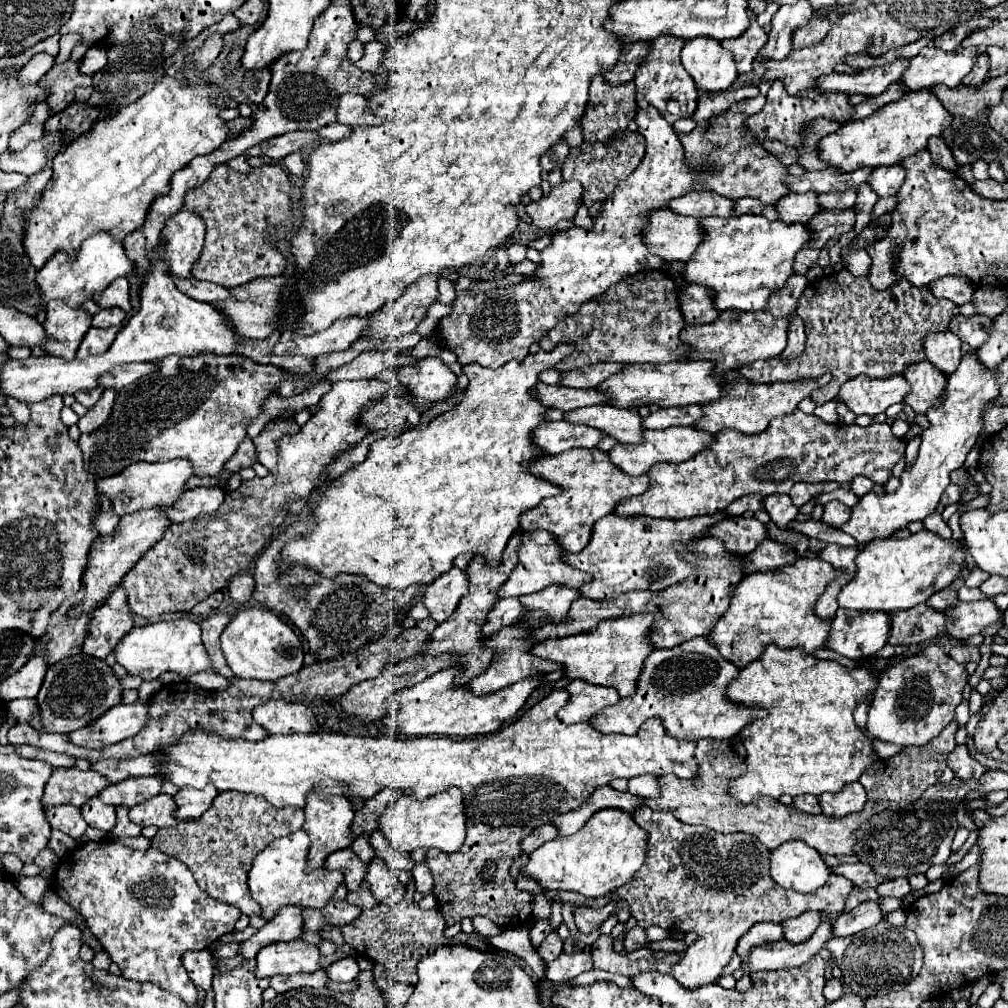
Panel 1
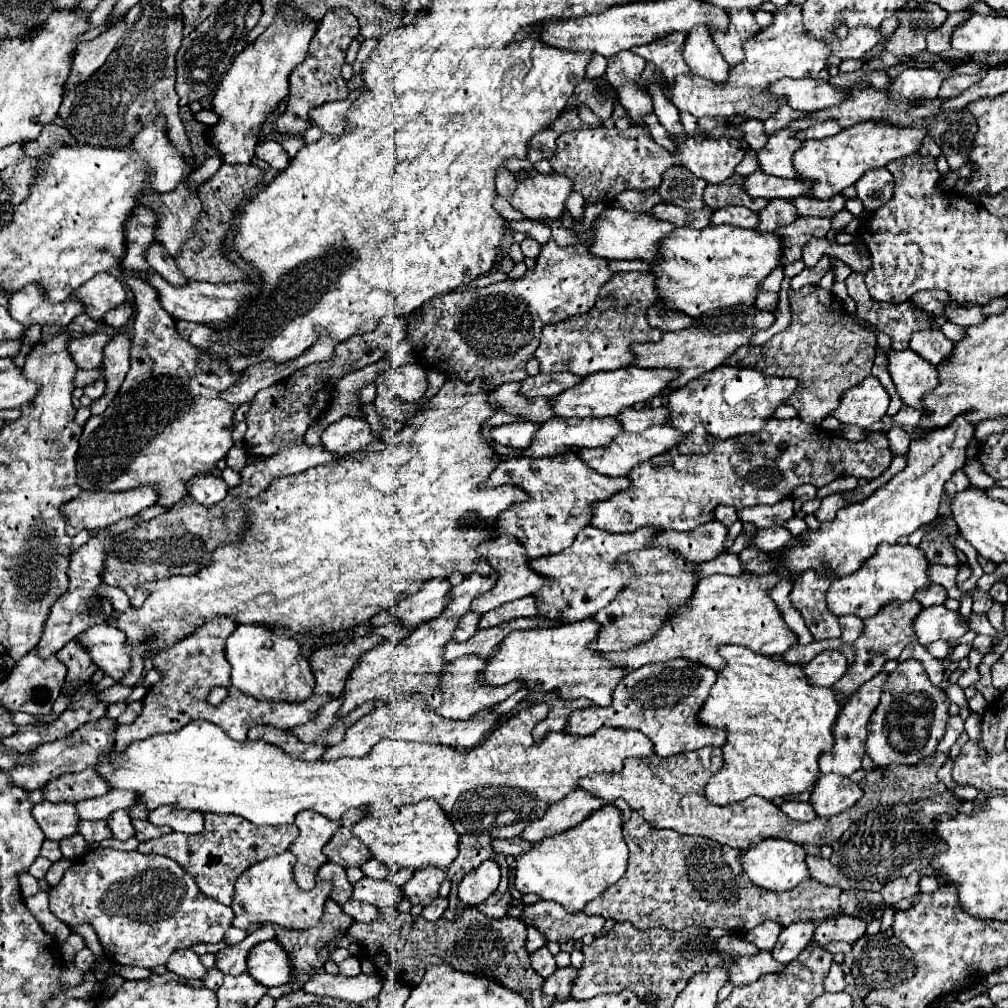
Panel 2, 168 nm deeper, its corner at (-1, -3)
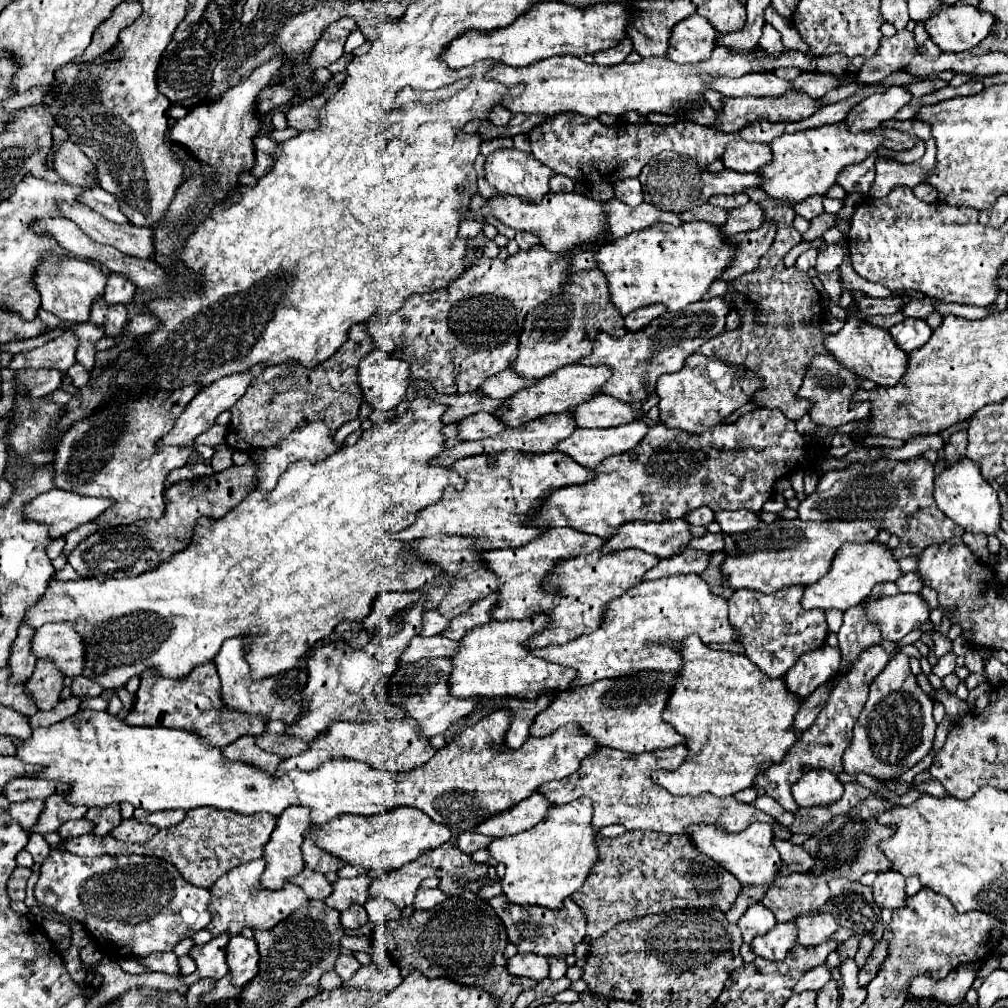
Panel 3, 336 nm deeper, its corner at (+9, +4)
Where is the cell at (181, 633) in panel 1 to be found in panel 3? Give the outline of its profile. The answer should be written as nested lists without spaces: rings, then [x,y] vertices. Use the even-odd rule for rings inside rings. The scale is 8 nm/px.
[[[46,623],[34,629],[32,653],[38,659],[52,661],[64,677],[82,675],[84,643],[70,623]]]

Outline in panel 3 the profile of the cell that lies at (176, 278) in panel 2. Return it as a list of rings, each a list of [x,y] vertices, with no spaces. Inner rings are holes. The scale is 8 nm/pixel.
[[[64,203],[64,207],[60,207],[60,215],[74,221],[90,239],[98,243],[112,245],[126,255],[134,255],[140,259],[152,259],[152,253],[154,253],[152,229],[136,227],[130,223],[116,225],[104,219],[102,215],[96,215],[96,211],[92,211],[90,207],[82,203],[72,203],[72,207]]]

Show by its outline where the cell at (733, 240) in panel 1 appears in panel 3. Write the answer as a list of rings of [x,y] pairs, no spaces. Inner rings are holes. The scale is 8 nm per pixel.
[[[660,223],[648,229],[630,233],[614,243],[602,245],[596,251],[594,261],[598,263],[598,269],[604,273],[608,281],[610,301],[620,311],[620,315],[626,317],[630,311],[652,305],[652,303],[662,303],[666,305],[668,311],[682,311],[686,305],[700,301],[708,293],[712,281],[716,281],[722,275],[722,271],[732,263],[734,255],[736,255],[736,249],[726,243],[726,239],[720,235],[720,227],[716,225],[682,223],[674,227],[674,225]]]

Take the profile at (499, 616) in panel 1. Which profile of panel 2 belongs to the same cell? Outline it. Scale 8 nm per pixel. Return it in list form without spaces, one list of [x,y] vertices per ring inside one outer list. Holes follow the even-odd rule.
[[[466,612],[460,620],[460,626],[454,632],[454,640],[456,642],[466,642],[470,640],[476,632],[478,632],[478,622],[480,622],[482,614],[474,614],[474,612]]]

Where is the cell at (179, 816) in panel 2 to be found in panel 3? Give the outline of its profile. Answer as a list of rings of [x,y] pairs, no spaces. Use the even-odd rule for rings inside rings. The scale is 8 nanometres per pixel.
[[[140,809],[134,811],[134,819],[148,823],[148,825],[154,825],[158,829],[166,829],[166,827],[180,823],[184,819],[184,815],[186,815],[186,811],[156,811],[156,813],[146,813]]]

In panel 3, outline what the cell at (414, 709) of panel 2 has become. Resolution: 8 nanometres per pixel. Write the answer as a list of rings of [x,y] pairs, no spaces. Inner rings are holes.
[[[392,719],[392,721],[380,721],[380,723],[346,723],[346,721],[336,721],[332,723],[330,731],[326,731],[324,737],[312,741],[312,745],[296,755],[284,759],[280,767],[276,769],[274,775],[282,775],[292,769],[300,771],[314,771],[320,767],[320,763],[328,759],[354,759],[368,763],[370,767],[376,767],[380,771],[412,771],[416,767],[422,767],[432,759],[436,751],[428,745],[424,737],[418,737],[418,725],[414,719]]]

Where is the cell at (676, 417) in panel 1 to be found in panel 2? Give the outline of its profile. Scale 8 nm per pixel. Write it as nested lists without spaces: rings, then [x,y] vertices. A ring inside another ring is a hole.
[[[644,408],[644,410],[622,410],[622,414],[616,416],[626,432],[642,432],[656,424],[670,424],[670,408]]]

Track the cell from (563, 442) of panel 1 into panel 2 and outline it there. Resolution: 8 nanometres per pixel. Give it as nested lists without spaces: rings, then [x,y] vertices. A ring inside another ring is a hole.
[[[512,422],[512,424],[492,428],[490,438],[494,438],[498,444],[526,450],[538,430],[540,430],[540,424],[536,422]]]

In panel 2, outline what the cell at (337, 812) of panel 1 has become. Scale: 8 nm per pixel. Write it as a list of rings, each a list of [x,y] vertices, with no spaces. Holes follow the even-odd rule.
[[[304,810],[296,816],[296,826],[300,828],[300,836],[288,848],[298,858],[294,880],[302,890],[310,890],[316,884],[318,868],[328,862],[328,856],[322,850],[340,828],[340,822],[328,820],[318,812]]]

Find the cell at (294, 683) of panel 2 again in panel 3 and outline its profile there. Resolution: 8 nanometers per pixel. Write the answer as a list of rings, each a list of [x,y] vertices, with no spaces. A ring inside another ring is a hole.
[[[236,637],[224,641],[218,657],[216,657],[216,671],[220,677],[220,697],[224,699],[226,707],[236,709],[240,713],[248,715],[260,715],[266,723],[268,721],[284,721],[286,725],[294,723],[294,717],[300,715],[306,695],[304,695],[304,683],[306,683],[306,673],[300,669],[290,669],[280,675],[252,681],[250,671],[246,667],[246,637]]]

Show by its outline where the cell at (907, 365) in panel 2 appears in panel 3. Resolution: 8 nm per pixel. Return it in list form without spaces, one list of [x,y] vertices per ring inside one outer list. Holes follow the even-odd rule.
[[[850,317],[844,327],[834,333],[828,335],[824,339],[824,347],[828,349],[828,353],[832,353],[836,357],[836,361],[842,367],[848,367],[852,373],[856,373],[862,379],[870,379],[876,385],[884,385],[884,387],[892,387],[900,381],[900,377],[906,371],[906,361],[908,355],[894,343],[894,339],[890,337],[890,333],[882,327],[874,327],[858,317]]]

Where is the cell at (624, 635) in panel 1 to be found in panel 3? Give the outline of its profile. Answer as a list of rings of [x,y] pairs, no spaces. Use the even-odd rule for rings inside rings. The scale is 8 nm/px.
[[[534,615],[524,621],[488,621],[470,629],[462,639],[458,653],[452,657],[450,671],[450,695],[458,699],[470,697],[518,697],[518,699],[536,699],[540,693],[552,689],[566,689],[576,671],[548,663],[530,655],[530,651],[522,645],[528,637],[542,631],[550,623],[546,615]]]

